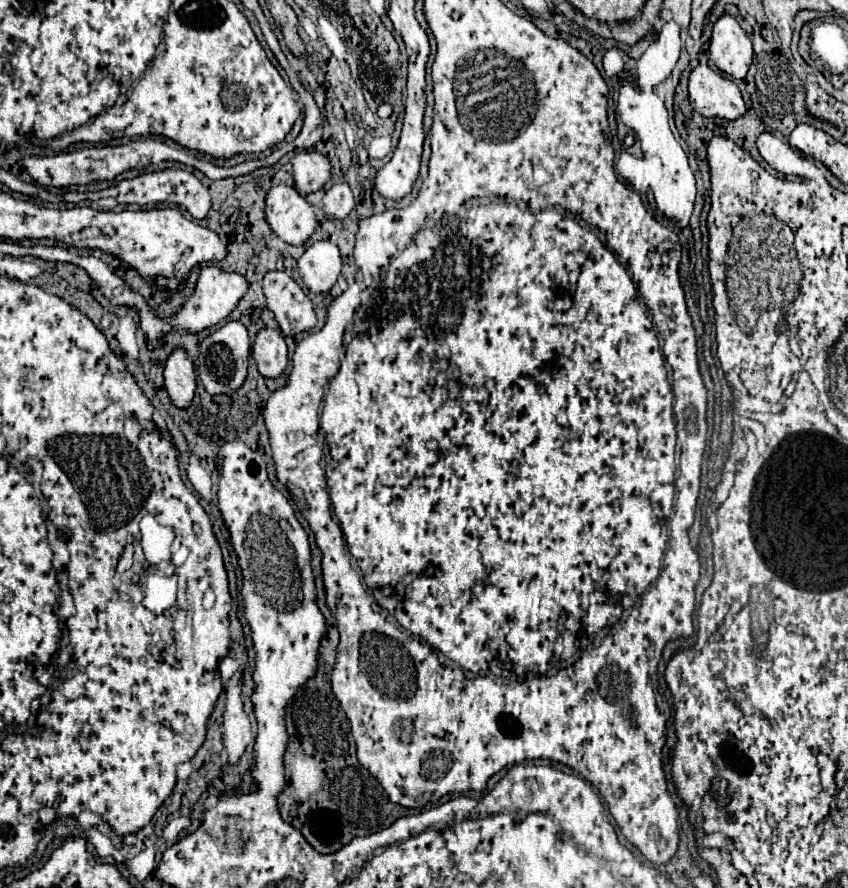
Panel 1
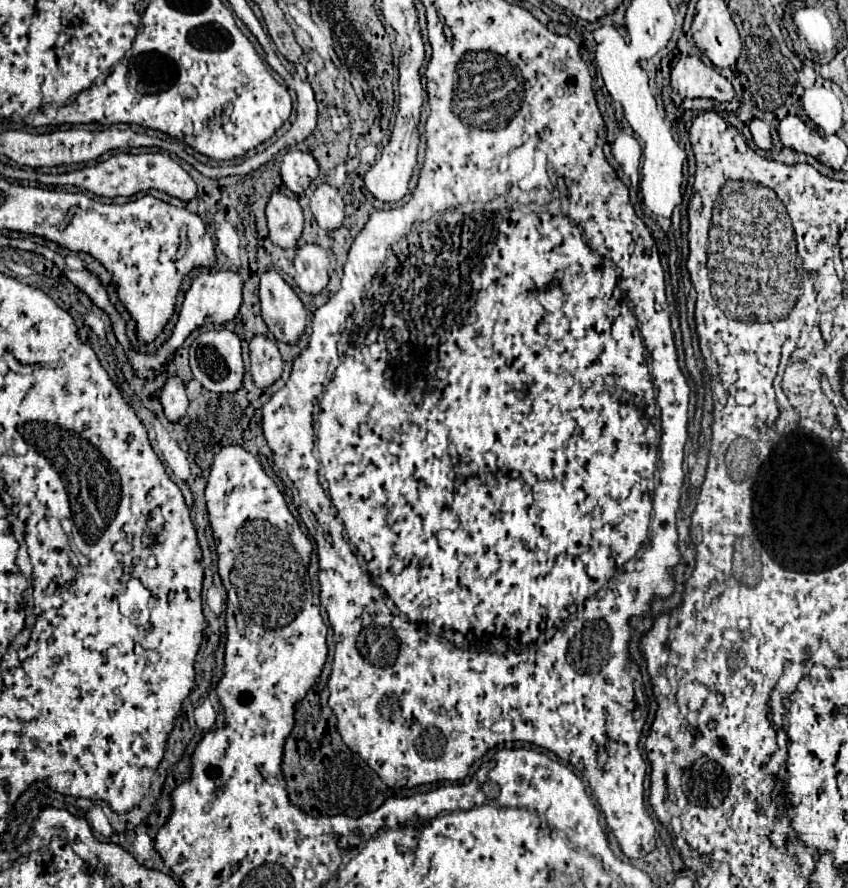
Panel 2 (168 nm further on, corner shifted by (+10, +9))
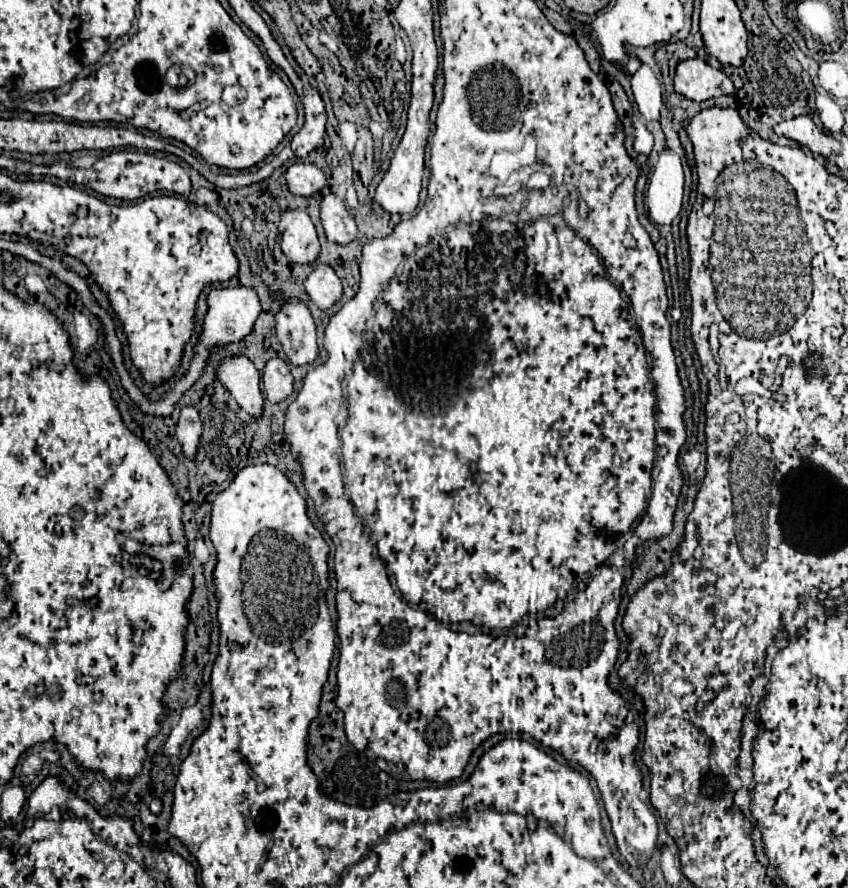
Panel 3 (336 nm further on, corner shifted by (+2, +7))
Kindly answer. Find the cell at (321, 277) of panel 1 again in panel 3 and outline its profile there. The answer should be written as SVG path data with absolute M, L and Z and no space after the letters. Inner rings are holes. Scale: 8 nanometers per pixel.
M316 265L304 285L310 301L320 309L330 309L342 297L342 283L328 265Z

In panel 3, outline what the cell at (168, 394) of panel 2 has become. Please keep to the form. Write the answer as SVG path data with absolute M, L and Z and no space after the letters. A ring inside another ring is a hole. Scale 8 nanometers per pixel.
M186 407L180 413L180 421L176 425L176 437L182 445L182 453L194 461L196 451L198 451L198 441L202 435L202 421L198 417L198 411L194 407Z

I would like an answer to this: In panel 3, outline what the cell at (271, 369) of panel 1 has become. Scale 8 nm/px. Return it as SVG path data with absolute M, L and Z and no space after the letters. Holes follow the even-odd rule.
M270 359L264 367L264 395L270 403L280 403L292 395L292 375L282 359Z

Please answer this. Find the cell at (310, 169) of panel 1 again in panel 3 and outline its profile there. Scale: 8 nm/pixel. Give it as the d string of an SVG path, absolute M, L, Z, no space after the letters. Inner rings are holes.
M294 163L286 171L286 183L288 183L288 191L292 195L310 197L326 185L326 177L312 163Z

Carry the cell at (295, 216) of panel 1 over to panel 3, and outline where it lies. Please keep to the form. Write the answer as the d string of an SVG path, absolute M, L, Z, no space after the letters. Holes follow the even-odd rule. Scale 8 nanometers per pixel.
M286 211L278 227L280 247L292 263L312 265L320 253L316 227L306 211Z

